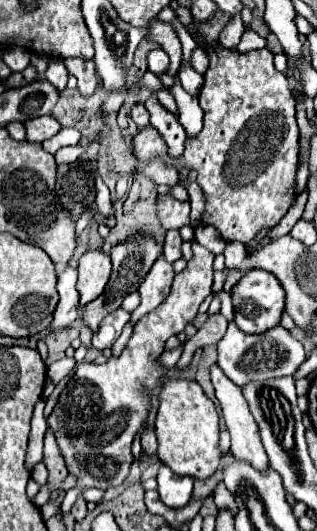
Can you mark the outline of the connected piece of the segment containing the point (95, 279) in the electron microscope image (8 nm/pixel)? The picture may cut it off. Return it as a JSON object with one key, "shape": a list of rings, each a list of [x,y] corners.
{"shape":[[[86,251],[80,257],[78,265],[78,283],[76,289],[80,293],[80,305],[94,301],[106,287],[110,279],[110,257],[104,251]]]}

